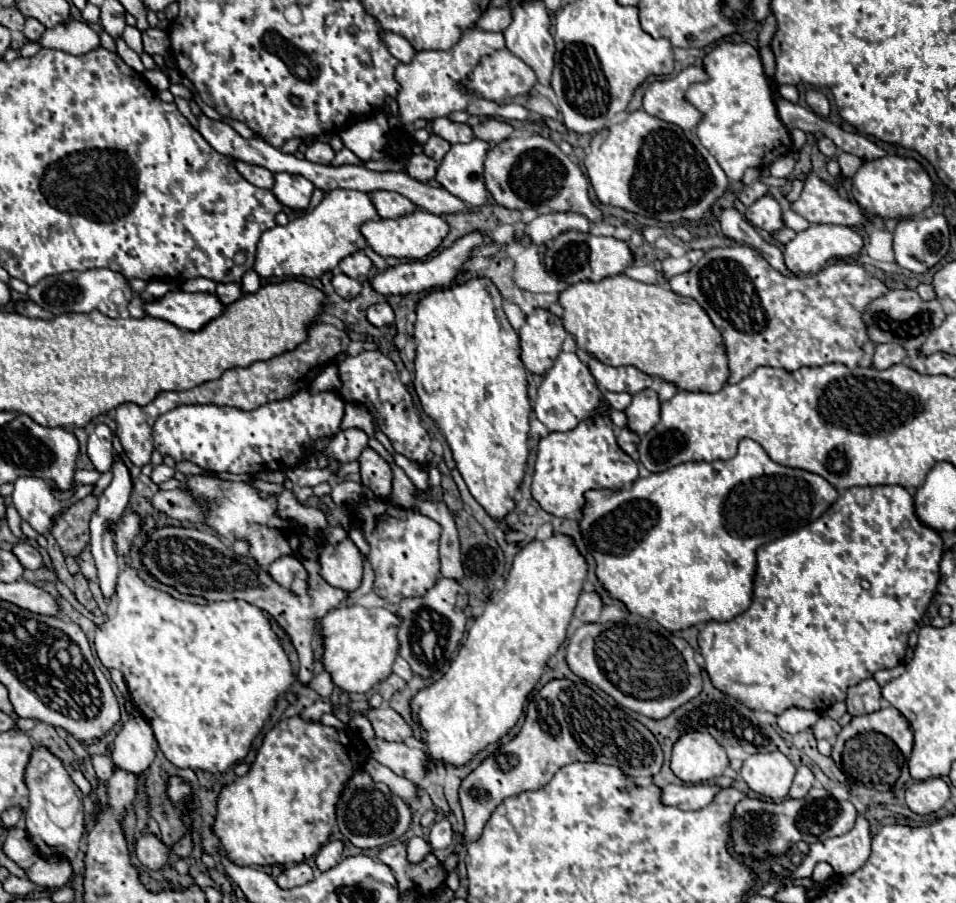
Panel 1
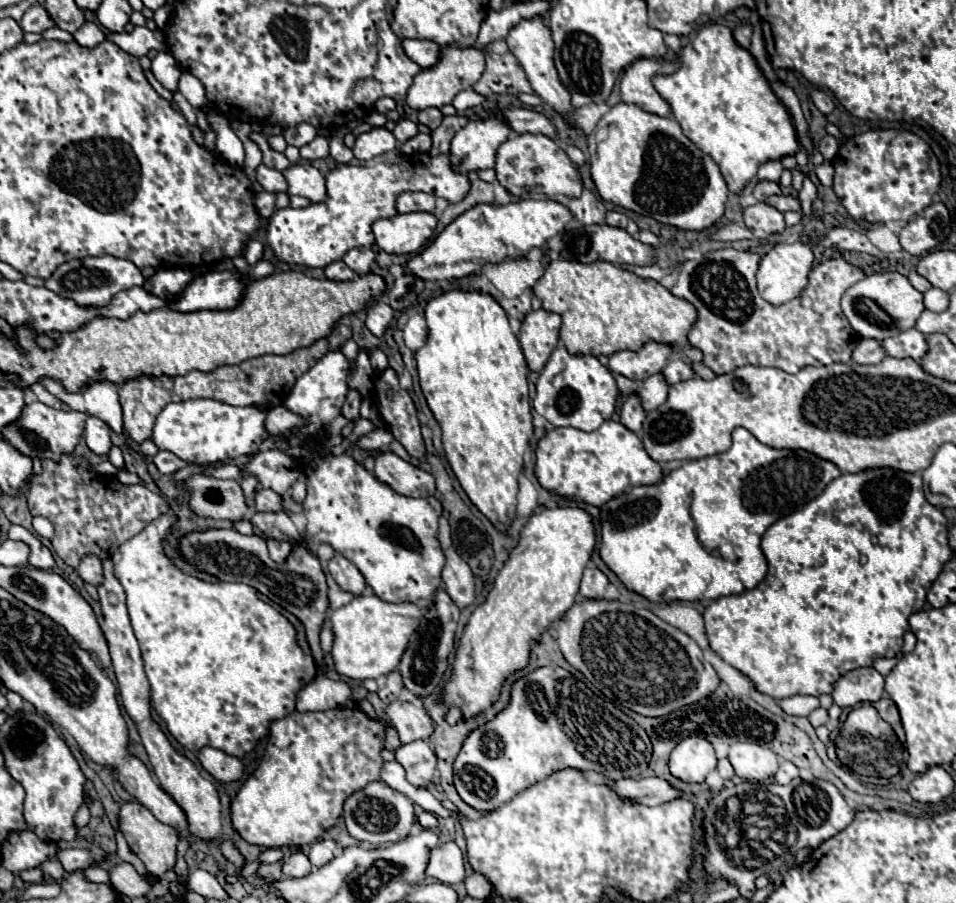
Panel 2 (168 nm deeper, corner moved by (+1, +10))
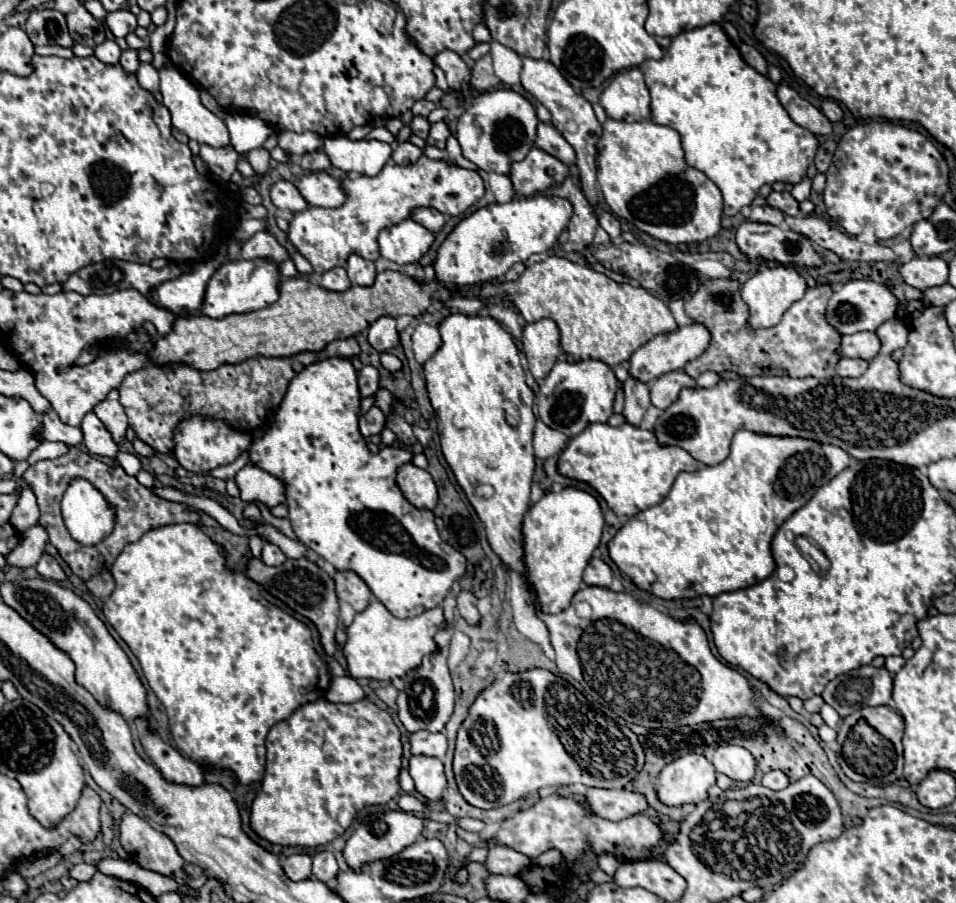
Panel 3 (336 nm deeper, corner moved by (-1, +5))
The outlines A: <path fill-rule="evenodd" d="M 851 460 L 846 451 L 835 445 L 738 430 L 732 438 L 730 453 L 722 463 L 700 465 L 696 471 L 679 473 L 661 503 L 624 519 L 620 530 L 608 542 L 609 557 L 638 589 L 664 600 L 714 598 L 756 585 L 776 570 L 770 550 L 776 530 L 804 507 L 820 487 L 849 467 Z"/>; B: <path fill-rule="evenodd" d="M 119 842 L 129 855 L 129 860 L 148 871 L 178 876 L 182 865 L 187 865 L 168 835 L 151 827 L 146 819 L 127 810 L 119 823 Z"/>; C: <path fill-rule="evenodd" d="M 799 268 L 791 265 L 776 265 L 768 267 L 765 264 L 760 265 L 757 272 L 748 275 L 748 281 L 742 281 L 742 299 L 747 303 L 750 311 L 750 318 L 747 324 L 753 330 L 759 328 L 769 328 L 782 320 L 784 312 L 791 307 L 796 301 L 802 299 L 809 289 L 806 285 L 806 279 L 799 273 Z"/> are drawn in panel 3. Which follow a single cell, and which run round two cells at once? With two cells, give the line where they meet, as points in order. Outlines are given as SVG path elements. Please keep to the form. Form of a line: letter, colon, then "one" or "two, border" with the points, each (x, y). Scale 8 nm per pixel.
A: one
B: one
C: one

